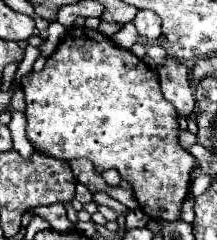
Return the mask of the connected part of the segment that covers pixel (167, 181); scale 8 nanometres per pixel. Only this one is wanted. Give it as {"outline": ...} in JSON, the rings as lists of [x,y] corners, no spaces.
{"outline":[[[72,26],[66,30],[66,38],[58,44],[56,52],[46,60],[42,72],[30,72],[22,78],[22,90],[26,96],[26,118],[28,118],[28,140],[46,152],[48,156],[58,156],[60,160],[88,158],[94,162],[98,172],[114,168],[120,172],[122,180],[132,184],[140,208],[150,218],[162,218],[174,222],[180,218],[180,206],[190,190],[190,178],[198,166],[196,158],[178,144],[180,126],[174,106],[162,96],[158,74],[152,72],[130,50],[110,44],[112,40],[98,30]]]}

